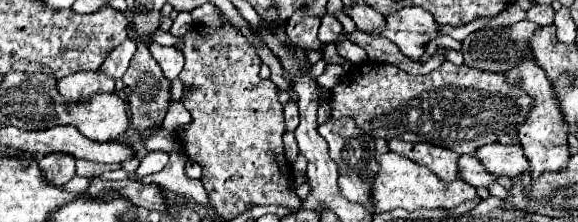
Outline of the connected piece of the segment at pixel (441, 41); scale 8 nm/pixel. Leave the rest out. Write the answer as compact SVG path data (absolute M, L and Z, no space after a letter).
M449 35L437 36L425 46L425 53L431 56L435 51L441 47L451 48L456 51L462 51L461 42L453 39Z

